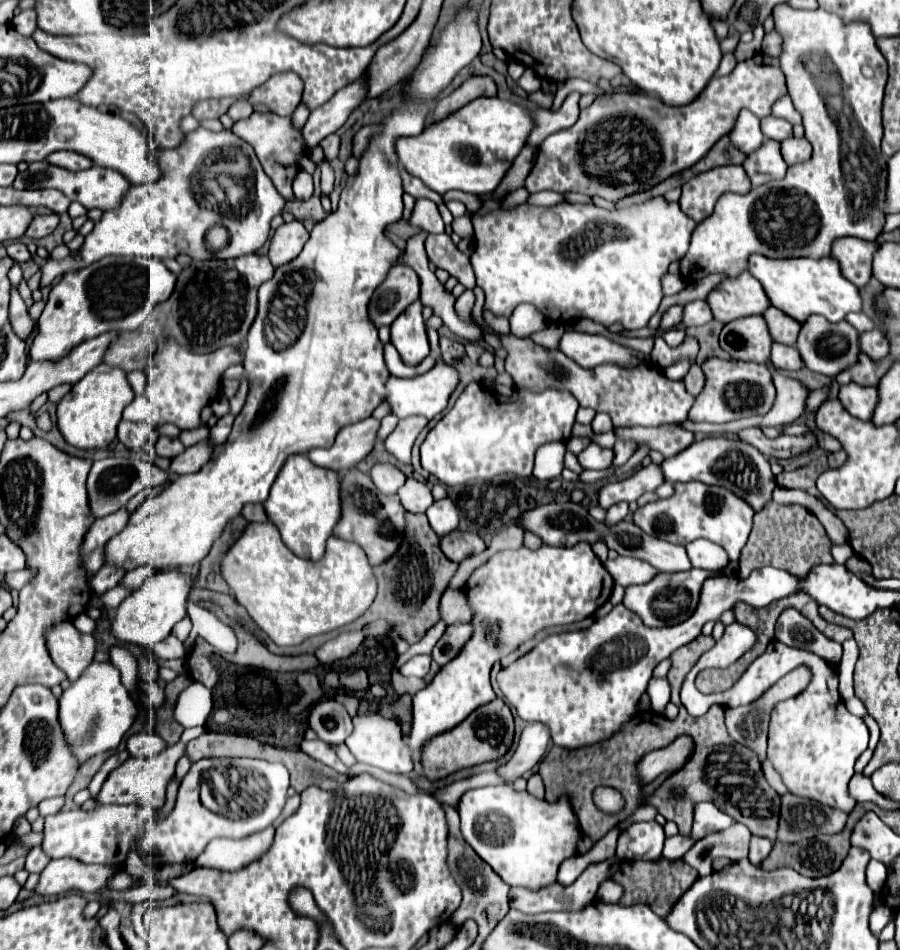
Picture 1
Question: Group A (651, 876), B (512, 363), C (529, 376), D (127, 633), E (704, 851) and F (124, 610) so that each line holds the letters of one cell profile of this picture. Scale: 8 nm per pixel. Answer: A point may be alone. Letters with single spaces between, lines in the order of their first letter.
A
B C
D F
E

